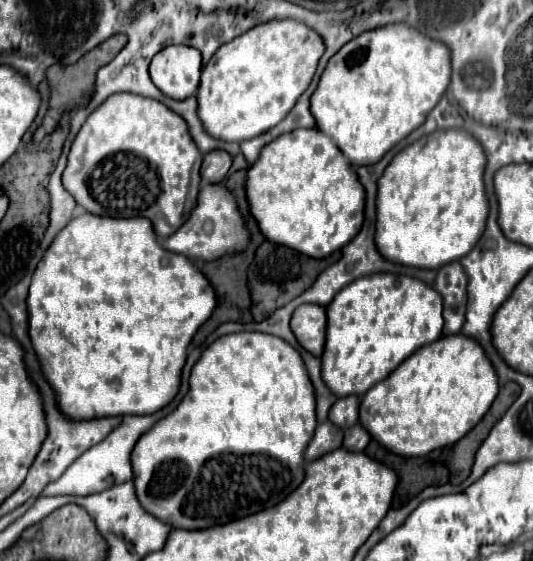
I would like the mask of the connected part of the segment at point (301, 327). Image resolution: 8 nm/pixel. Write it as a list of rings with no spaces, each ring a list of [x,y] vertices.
[[[303,304],[293,312],[291,328],[303,348],[311,354],[321,356],[325,348],[325,334],[327,334],[327,316],[325,308],[319,304]]]

